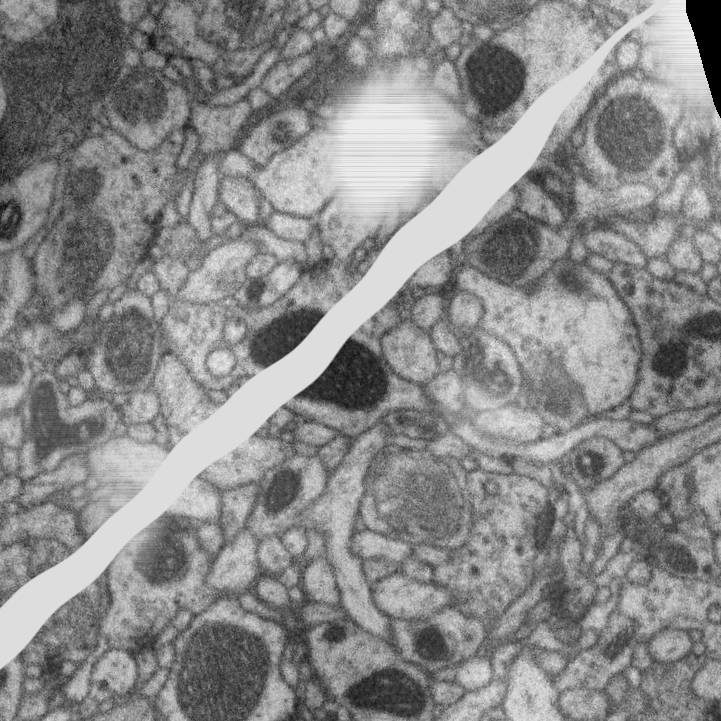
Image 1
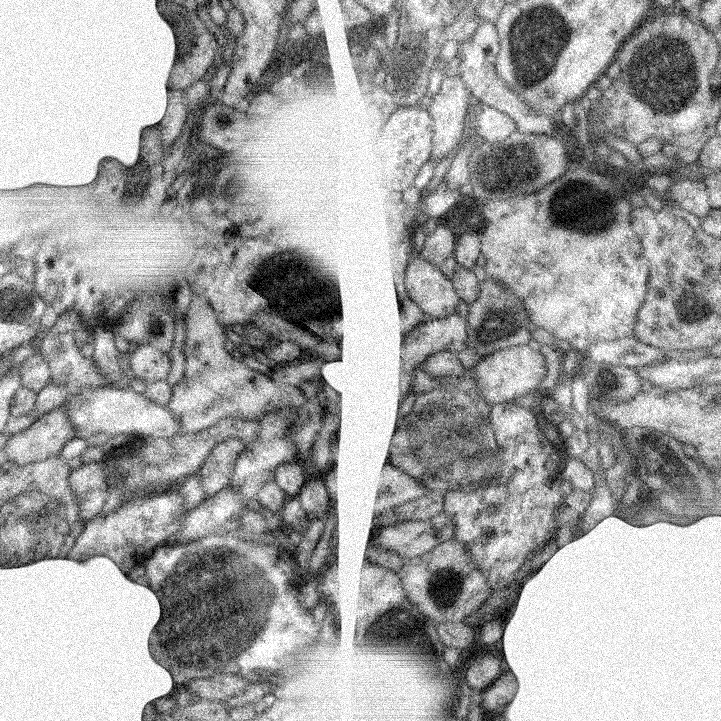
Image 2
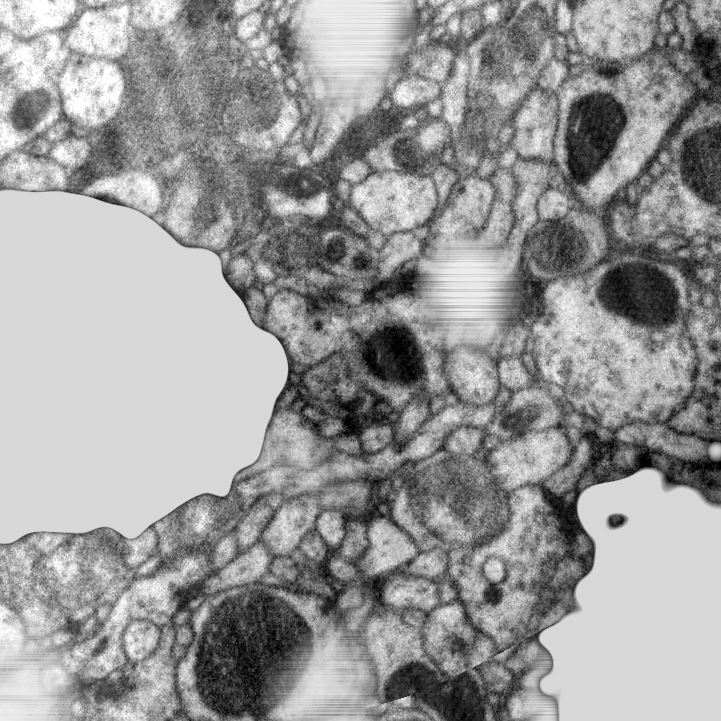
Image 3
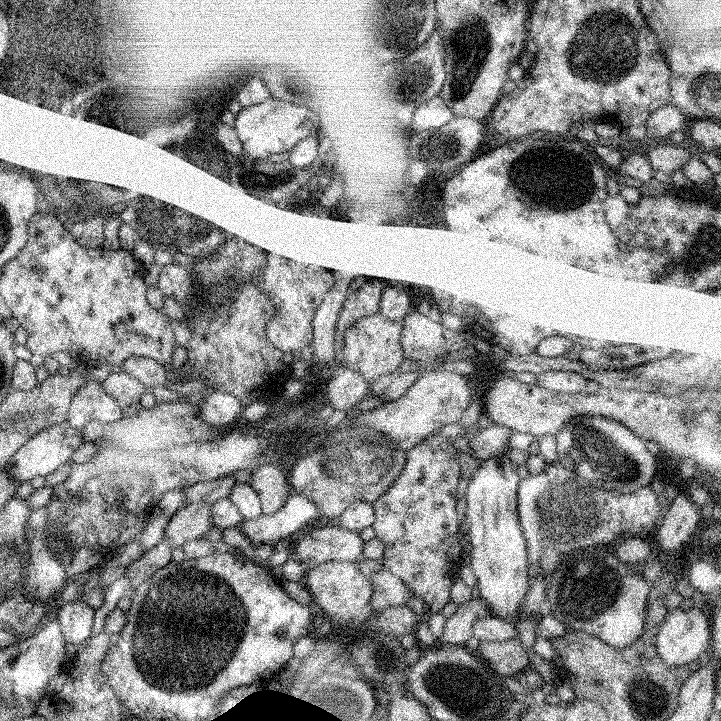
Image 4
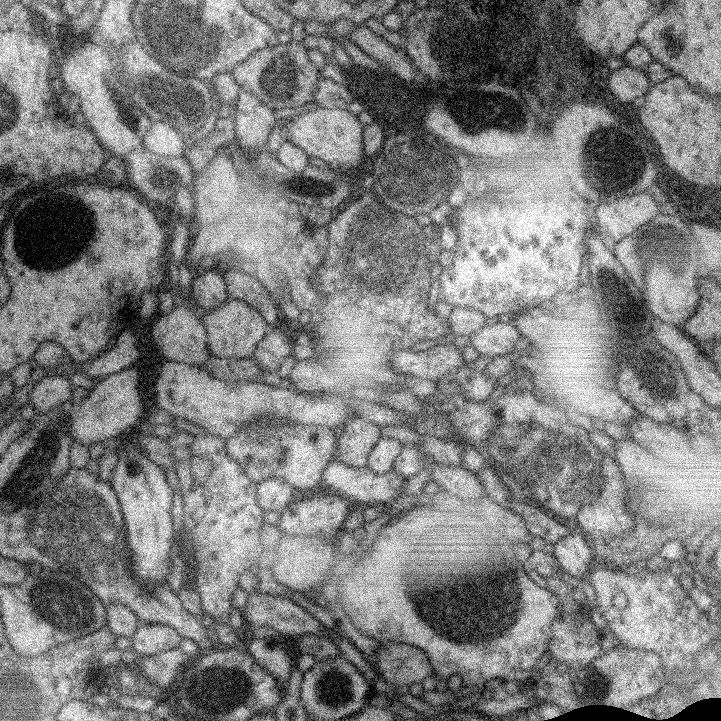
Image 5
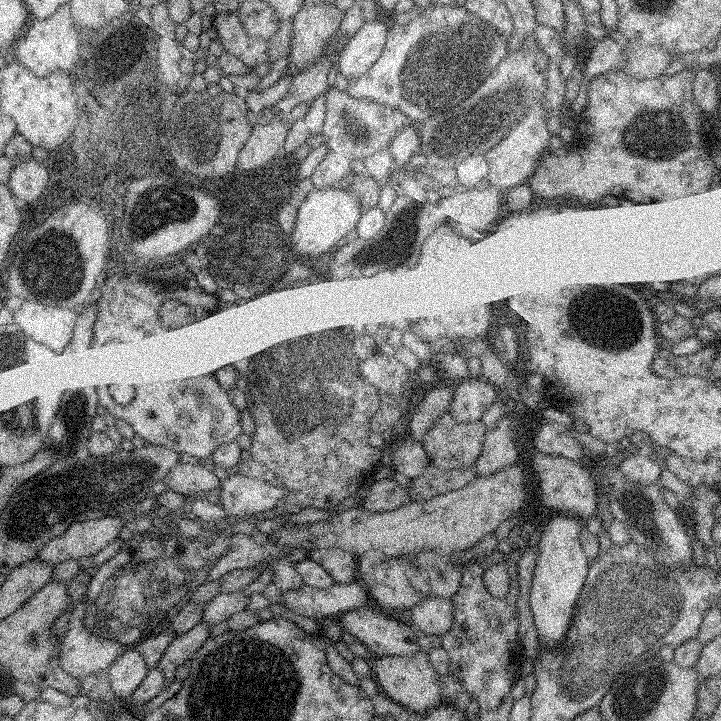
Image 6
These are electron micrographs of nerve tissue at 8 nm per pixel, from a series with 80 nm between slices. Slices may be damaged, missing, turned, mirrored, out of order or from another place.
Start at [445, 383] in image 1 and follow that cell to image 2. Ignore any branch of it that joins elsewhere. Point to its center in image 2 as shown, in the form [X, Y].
[437, 335]

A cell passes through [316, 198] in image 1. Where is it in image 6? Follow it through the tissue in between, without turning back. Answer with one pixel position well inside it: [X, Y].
[327, 216]

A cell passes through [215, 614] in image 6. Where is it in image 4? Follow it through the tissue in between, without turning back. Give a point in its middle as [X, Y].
[190, 524]

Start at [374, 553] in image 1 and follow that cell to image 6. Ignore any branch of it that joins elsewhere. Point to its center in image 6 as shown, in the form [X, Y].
[320, 605]

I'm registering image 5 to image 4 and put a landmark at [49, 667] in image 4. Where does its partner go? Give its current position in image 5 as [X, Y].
[604, 599]

